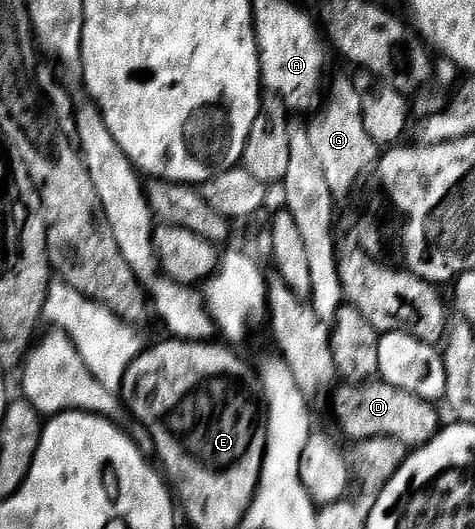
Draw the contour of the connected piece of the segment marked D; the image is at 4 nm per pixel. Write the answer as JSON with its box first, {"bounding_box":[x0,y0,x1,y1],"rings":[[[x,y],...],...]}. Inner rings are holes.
{"bounding_box":[333,381,443,449],"rings":[[[384,381],[366,382],[342,382],[342,387],[333,395],[333,415],[337,418],[337,423],[341,426],[341,431],[345,435],[350,435],[353,441],[370,439],[373,436],[383,435],[385,437],[395,437],[395,441],[403,441],[406,449],[416,449],[433,438],[442,426],[443,420],[437,416],[437,411],[432,402],[415,393],[407,393],[407,389],[399,389],[395,385]]]}

